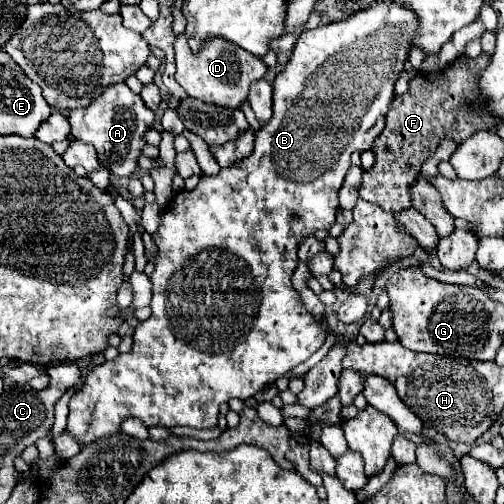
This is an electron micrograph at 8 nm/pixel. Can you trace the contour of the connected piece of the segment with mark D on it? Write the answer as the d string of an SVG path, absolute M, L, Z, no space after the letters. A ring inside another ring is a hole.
M178 34L174 40L174 50L176 50L176 80L178 84L186 90L188 96L198 98L208 104L218 104L224 108L238 108L242 100L246 100L250 84L264 78L266 74L266 64L262 58L246 52L244 48L238 48L236 44L230 44L228 40L208 40L202 44L198 54L194 54L188 46L188 40L184 34Z

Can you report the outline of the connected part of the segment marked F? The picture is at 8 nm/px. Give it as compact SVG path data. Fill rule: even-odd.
M482 54L476 60L462 56L456 64L446 70L428 74L418 74L412 82L416 82L416 94L406 92L394 96L388 116L386 128L376 138L372 152L376 154L376 162L362 176L360 198L382 206L388 212L402 212L410 208L410 184L420 176L420 166L428 160L438 142L442 138L452 138L454 142L464 142L478 130L488 130L496 126L496 120L490 116L482 96L478 96L478 74L486 68L488 56Z

